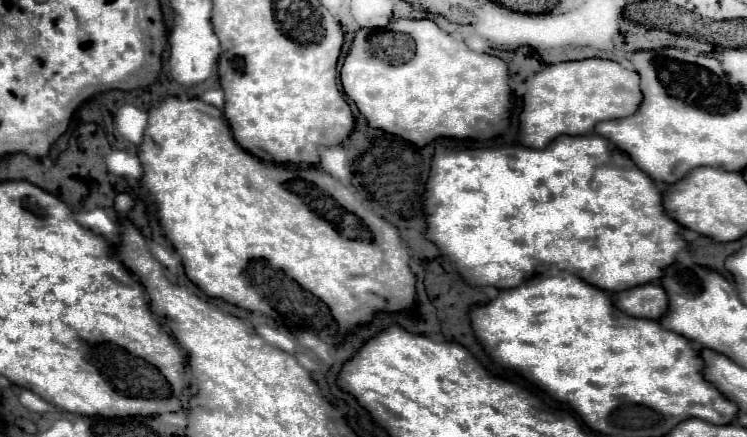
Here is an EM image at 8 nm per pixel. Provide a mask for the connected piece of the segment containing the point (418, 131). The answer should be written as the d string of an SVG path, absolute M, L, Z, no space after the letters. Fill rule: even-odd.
M399 18L385 28L357 30L341 66L341 86L371 128L401 136L415 146L425 146L435 138L489 140L509 124L511 88L505 62L489 54L473 52L463 40L443 32L427 18Z

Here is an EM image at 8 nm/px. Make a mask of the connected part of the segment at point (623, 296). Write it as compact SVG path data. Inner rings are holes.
M643 284L637 288L629 288L625 292L613 294L611 300L615 308L637 318L657 320L667 310L667 296L659 284Z

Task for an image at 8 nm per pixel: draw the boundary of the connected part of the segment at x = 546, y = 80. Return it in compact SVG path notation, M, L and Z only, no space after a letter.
M581 60L581 62L561 62L545 66L543 70L535 72L531 78L525 80L527 92L523 94L523 110L519 114L519 140L523 146L529 148L545 148L551 140L561 134L581 136L593 132L597 122L625 118L631 116L641 104L641 90L639 90L639 76L631 68L623 68L611 60Z

